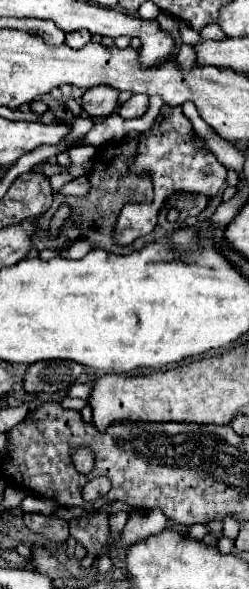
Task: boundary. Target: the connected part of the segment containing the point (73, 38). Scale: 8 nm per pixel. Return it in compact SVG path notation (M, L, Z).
M76 31L76 33L68 33L66 35L66 45L70 45L72 49L82 49L86 43L90 43L90 33L88 31Z

